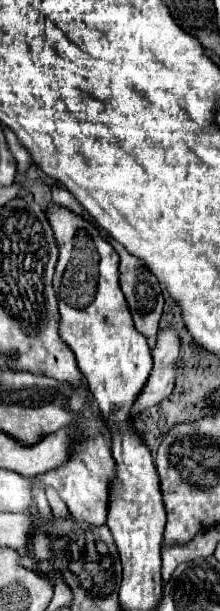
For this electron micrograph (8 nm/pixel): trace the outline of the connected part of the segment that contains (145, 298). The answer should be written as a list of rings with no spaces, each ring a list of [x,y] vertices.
[[[96,226],[100,230],[100,234],[104,236],[104,240],[108,240],[108,244],[112,244],[112,248],[118,252],[120,256],[120,290],[124,292],[124,298],[128,302],[134,326],[146,336],[152,338],[158,334],[158,322],[162,316],[162,306],[164,306],[164,296],[162,296],[162,288],[156,280],[156,276],[152,276],[152,272],[146,268],[146,264],[142,260],[138,260],[136,256],[132,256],[122,244],[118,244],[116,240],[112,240],[112,236],[108,236],[108,232],[104,232],[100,226]]]

